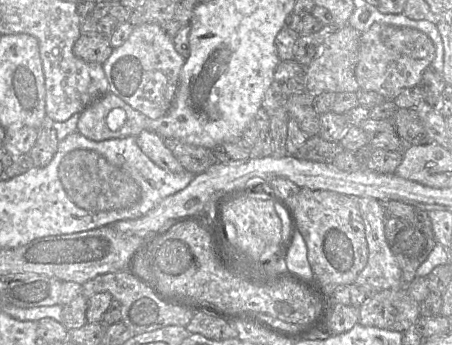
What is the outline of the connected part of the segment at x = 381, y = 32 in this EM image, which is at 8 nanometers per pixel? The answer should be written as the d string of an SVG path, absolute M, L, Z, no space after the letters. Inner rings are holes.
M375 23L360 37L356 81L361 91L374 91L392 100L403 89L419 84L423 71L431 66L434 56L434 44L425 33L411 27Z

